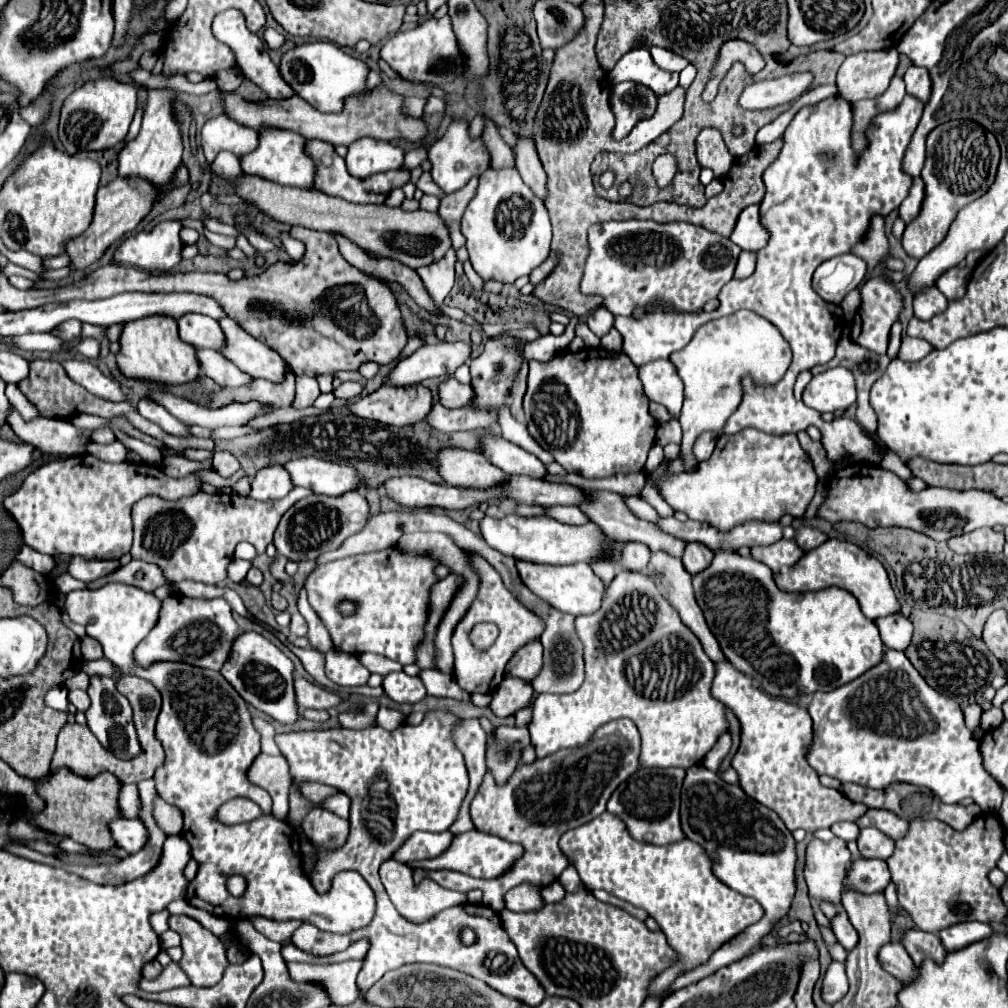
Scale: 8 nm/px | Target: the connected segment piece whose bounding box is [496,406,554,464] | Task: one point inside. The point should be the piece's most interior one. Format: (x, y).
(511, 430)

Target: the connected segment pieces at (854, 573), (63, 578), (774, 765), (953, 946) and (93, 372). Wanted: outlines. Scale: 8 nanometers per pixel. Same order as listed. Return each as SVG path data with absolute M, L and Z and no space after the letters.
M830 538L820 548L814 548L812 552L804 554L804 560L796 564L796 568L784 568L784 572L774 574L778 588L788 592L808 592L808 590L822 590L822 588L844 588L856 596L856 600L862 606L862 612L866 618L876 620L880 616L892 616L900 612L900 602L894 596L890 578L882 562L870 554L866 554L862 548L858 548L852 542Z
M60 574L60 576L54 580L54 584L58 584L58 590L60 590L62 594L68 594L70 590L76 590L76 588L78 588L78 590L86 590L86 588L88 588L84 582L72 578L70 574Z
M716 664L716 678L712 682L712 696L720 698L742 724L742 744L732 760L734 770L740 776L742 790L774 810L788 830L804 828L816 832L832 828L840 820L856 822L868 808L864 804L848 800L840 790L820 784L816 770L808 764L808 748L814 738L812 718L808 710L792 704L792 701L768 696L752 686L752 680L738 672L732 664Z
M964 922L964 924L956 924L954 928L944 928L938 936L944 948L948 948L948 952L954 952L966 948L968 944L988 940L992 936L992 928L980 922Z
M68 360L62 366L74 382L84 386L92 394L96 396L100 394L102 398L110 398L110 400L124 400L120 386L112 378L104 376L94 364L84 362L84 360Z

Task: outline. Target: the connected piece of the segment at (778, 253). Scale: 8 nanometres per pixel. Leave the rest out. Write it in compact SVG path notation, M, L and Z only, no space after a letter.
M830 96L814 106L804 106L784 132L784 148L778 160L764 172L766 196L760 204L760 218L770 230L770 242L758 252L754 274L744 280L730 280L718 296L720 308L710 314L686 314L658 306L646 310L640 318L614 316L614 328L624 338L622 352L638 368L654 360L666 360L672 352L682 350L692 340L698 326L708 320L734 314L742 308L770 320L790 344L794 358L784 378L776 386L768 388L754 386L752 380L744 378L742 386L746 386L746 396L738 410L728 418L724 430L702 432L696 438L692 454L698 462L712 456L718 438L724 434L736 434L744 428L758 428L768 434L788 434L806 430L808 426L816 426L822 432L822 444L832 462L836 462L844 452L854 454L856 462L880 462L880 444L858 428L854 420L842 416L832 422L824 422L820 412L808 408L792 396L792 388L802 370L810 370L812 366L826 364L834 358L842 332L840 308L836 304L828 304L814 292L812 274L824 260L850 252L850 246L864 236L874 212L886 216L906 198L912 176L902 170L902 162L908 142L912 140L912 132L922 116L918 110L922 110L922 104L916 98L906 96L904 104L900 104L896 112L876 116L876 122L872 122L868 132L870 148L860 160L856 160L850 148L852 106L842 96Z

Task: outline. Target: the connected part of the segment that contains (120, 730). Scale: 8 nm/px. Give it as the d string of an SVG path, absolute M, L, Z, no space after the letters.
M90 678L88 696L90 696L92 704L84 714L86 714L86 720L88 720L88 728L100 740L100 744L120 760L136 758L142 750L140 750L140 742L138 742L136 728L134 728L134 722L132 722L132 708L130 708L128 698L122 696L116 690L112 678Z

